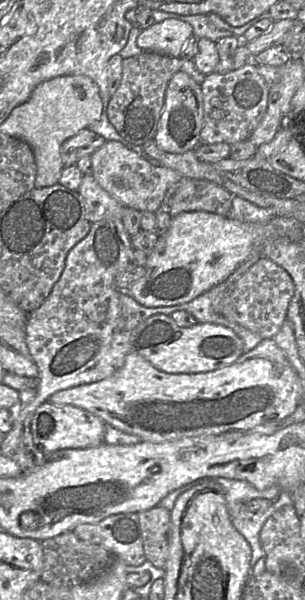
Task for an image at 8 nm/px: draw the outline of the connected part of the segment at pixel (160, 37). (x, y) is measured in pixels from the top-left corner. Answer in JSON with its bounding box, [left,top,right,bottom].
[137,19,193,57]

